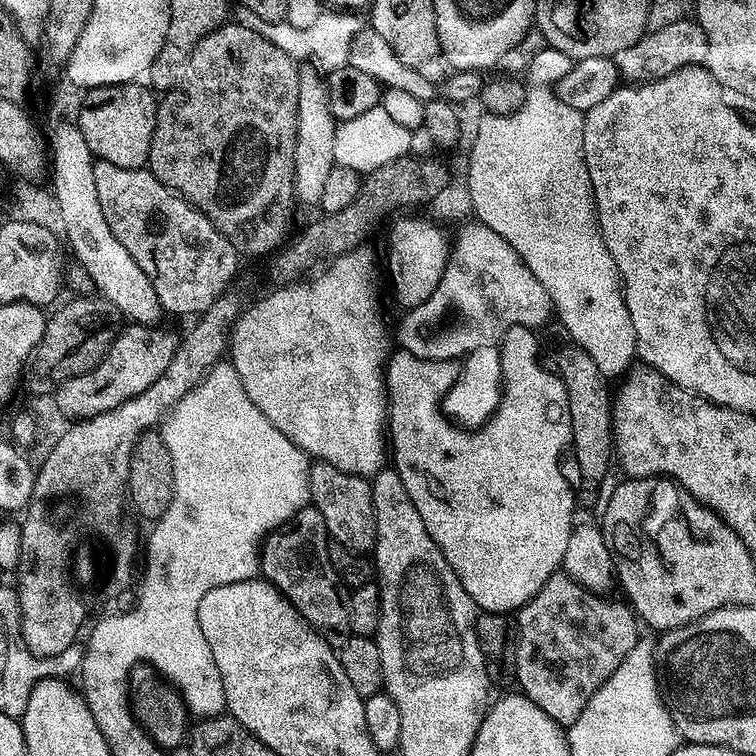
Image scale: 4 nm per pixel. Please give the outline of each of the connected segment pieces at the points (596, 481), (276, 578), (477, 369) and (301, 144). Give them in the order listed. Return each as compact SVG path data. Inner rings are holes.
M567 346L560 352L554 363L555 371L566 386L568 405L570 406L570 422L572 423L571 451L576 451L576 468L584 479L588 489L579 493L581 505L592 504L596 500L596 488L608 476L608 467L614 464L614 441L612 439L612 401L609 381L594 366L594 358L586 354L586 350L575 346Z
M315 506L298 510L287 522L268 533L259 549L260 572L302 614L325 642L334 649L341 649L353 636L350 626L351 606L349 589L340 580L327 553L330 537L326 522Z
M478 347L465 356L459 369L454 386L440 392L440 400L436 400L436 412L440 412L444 428L452 428L452 432L460 432L460 436L484 436L484 428L492 428L492 424L496 424L496 416L500 416L497 406L500 404L503 384L499 347Z
M301 69L298 86L298 126L294 146L294 178L292 179L293 201L297 205L314 208L321 202L327 175L336 166L334 158L336 125L328 104L325 79L315 69Z

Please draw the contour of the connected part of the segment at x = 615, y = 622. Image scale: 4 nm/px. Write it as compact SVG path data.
M561 570L514 616L516 684L538 710L546 710L561 726L572 725L578 714L586 710L586 702L622 666L622 658L634 650L642 636L636 613L623 599L603 598Z

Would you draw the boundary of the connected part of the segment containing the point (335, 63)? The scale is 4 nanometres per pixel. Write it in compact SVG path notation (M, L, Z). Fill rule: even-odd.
M236 8L235 23L262 35L268 42L282 50L292 60L302 64L309 63L311 67L319 68L323 73L339 71L349 63L349 51L352 48L357 33L363 30L364 24L352 10L324 10L321 11L318 22L310 28L291 26L287 20L280 22L266 22L254 14L254 10ZM310 61L310 62L306 62ZM304 62L304 63L303 63ZM321 66L321 67L320 67Z

